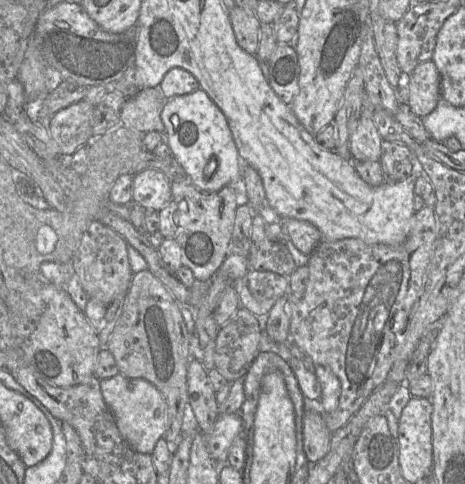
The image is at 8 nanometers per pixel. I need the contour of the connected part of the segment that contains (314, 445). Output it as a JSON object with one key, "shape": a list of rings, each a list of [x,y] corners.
{"shape":[[[304,410],[302,418],[303,449],[309,463],[322,459],[329,449],[332,433],[320,413]]]}

